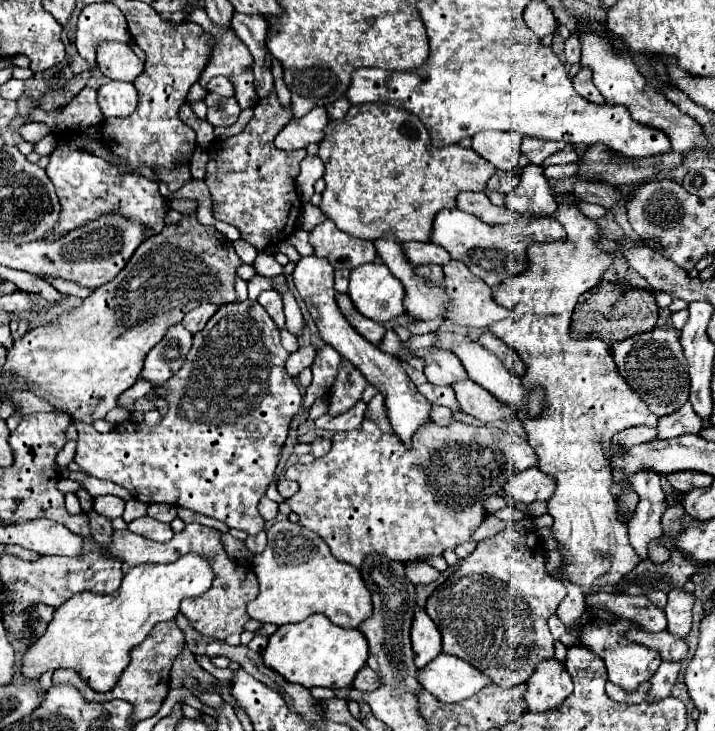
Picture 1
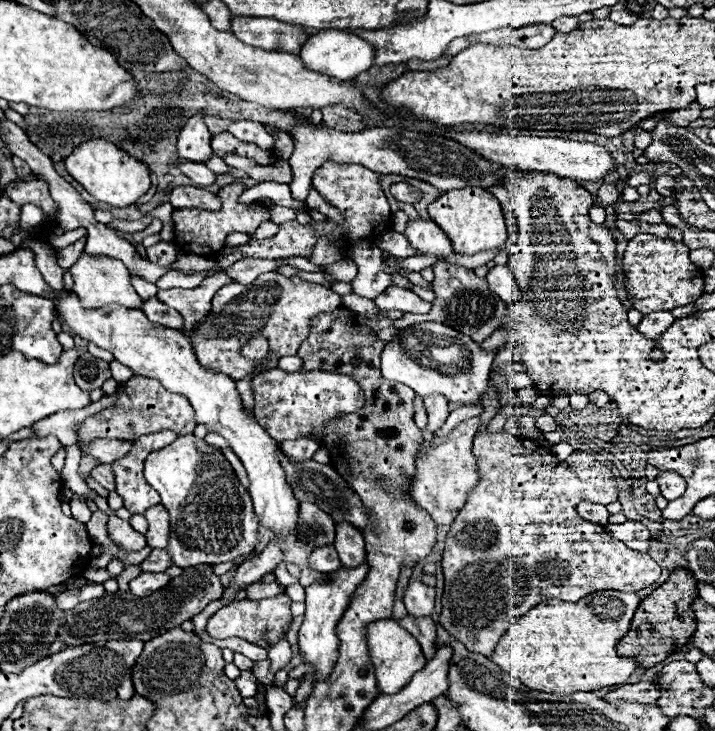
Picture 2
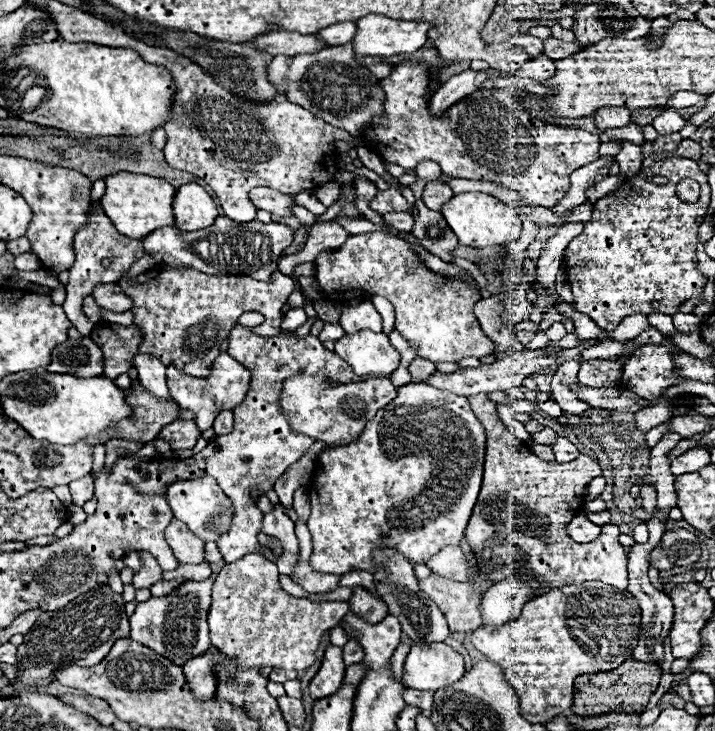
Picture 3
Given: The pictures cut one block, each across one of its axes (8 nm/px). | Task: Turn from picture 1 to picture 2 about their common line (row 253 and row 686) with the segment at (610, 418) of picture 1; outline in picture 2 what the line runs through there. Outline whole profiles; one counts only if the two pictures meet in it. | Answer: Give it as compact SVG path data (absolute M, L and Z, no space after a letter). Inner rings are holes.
M600 590L590 596L584 596L578 602L562 602L562 600L544 600L538 606L530 608L516 624L502 636L490 660L498 664L502 670L518 678L524 686L538 692L548 694L572 694L572 692L592 692L604 686L624 684L628 676L634 674L638 662L632 658L622 658L616 652L616 644L628 632L632 616L640 604L636 592L616 592L616 590Z

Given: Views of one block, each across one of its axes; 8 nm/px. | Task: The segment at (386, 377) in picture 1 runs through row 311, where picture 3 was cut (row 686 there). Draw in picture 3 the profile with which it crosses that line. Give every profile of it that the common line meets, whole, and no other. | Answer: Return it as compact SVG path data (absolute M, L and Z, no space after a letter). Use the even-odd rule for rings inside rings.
M326 646L324 652L324 660L320 670L316 672L316 676L310 680L310 696L314 700L318 698L326 698L328 694L334 694L344 678L344 664L342 664L342 648L340 646Z

